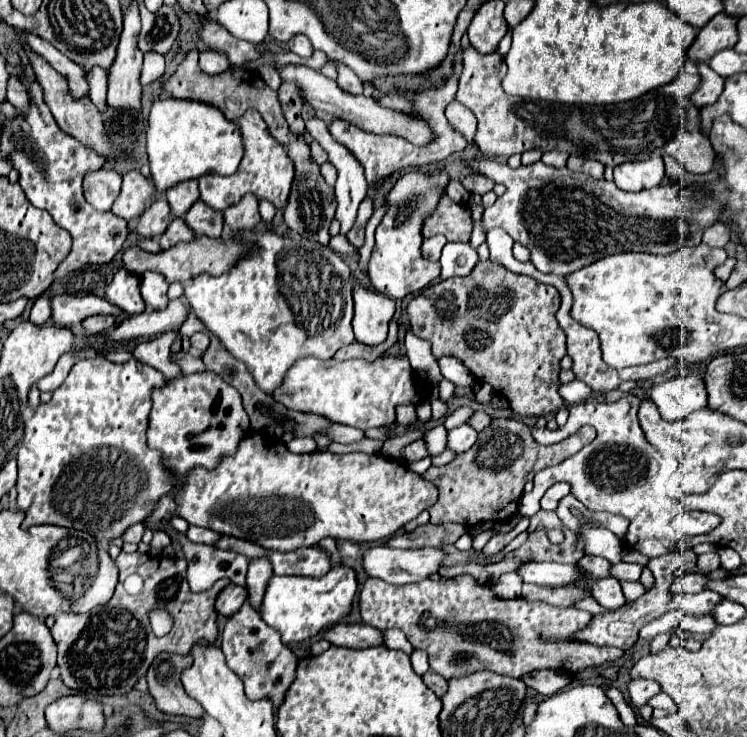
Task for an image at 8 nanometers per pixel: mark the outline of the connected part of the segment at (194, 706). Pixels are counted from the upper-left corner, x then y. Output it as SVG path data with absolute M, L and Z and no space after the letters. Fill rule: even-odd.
M157 654L147 670L149 692L157 702L157 708L167 714L203 716L203 708L183 690L181 670L191 666L191 658L179 654Z

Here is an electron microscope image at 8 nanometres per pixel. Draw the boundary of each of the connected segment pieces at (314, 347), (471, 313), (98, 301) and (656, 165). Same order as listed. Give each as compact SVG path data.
M267 230L251 232L243 238L259 244L261 252L239 260L235 268L221 276L197 276L191 286L185 288L185 296L197 318L207 326L207 330L211 330L223 342L229 354L233 354L249 368L257 386L269 394L277 390L279 384L283 384L287 368L291 368L299 358L315 356L321 360L329 360L341 346L347 346L355 340L351 328L351 270L339 254L335 254L329 246L319 246L315 240L277 236L275 232Z
M485 260L477 262L469 276L455 276L441 280L425 288L407 306L407 316L415 336L431 342L431 354L435 358L453 356L461 360L477 380L493 386L503 396L517 416L547 416L565 408L565 400L559 396L559 360L565 352L565 334L555 322L559 310L555 286L539 284L523 274L511 274L505 266Z
M61 294L51 300L51 320L59 326L73 326L79 324L81 320L95 316L95 314L111 314L111 316L121 316L123 312L107 302L105 298L99 298L95 294L85 294L85 296L71 296L71 294Z
M649 158L643 162L627 162L615 166L615 184L621 190L639 192L645 188L655 188L665 178L663 158Z

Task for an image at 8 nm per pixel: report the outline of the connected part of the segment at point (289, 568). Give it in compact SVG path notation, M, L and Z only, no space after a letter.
M313 546L293 552L273 552L269 556L275 574L297 574L297 576L313 576L319 578L331 568L331 558L325 550Z

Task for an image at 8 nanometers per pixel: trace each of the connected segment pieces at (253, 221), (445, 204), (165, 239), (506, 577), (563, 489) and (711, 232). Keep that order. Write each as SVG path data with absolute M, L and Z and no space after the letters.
M245 194L243 200L223 212L225 224L233 228L233 232L247 232L261 224L259 216L259 200L255 194Z
M447 194L439 200L439 206L423 222L423 238L443 234L451 242L469 242L473 230L473 216L469 204L459 204Z
M175 218L165 230L165 234L161 236L161 248L165 250L179 242L191 242L191 238L195 238L195 232L189 226L185 226L183 218Z
M515 572L503 574L493 586L491 590L495 590L497 598L517 598L521 596L521 578Z
M557 482L557 484L553 484L553 486L545 492L545 496L541 498L541 508L545 508L545 510L555 510L557 504L559 504L559 500L561 500L563 496L567 496L567 494L571 494L571 486L567 486L567 482Z
M715 222L705 234L703 234L703 242L711 244L711 246L725 246L731 240L731 226L727 222Z

